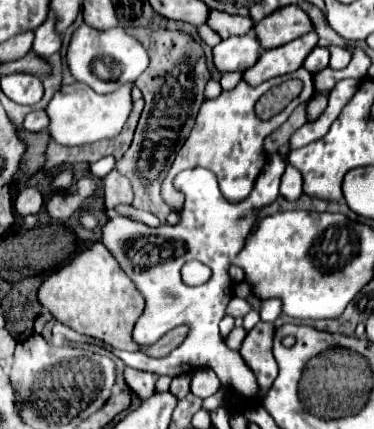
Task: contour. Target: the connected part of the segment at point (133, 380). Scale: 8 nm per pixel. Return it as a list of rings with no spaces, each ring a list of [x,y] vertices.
[[[126,367],[126,371],[124,371],[124,381],[138,395],[138,399],[146,399],[154,393],[156,379],[158,379],[158,375],[154,375],[154,373],[136,371],[136,369],[130,369],[130,367]]]

